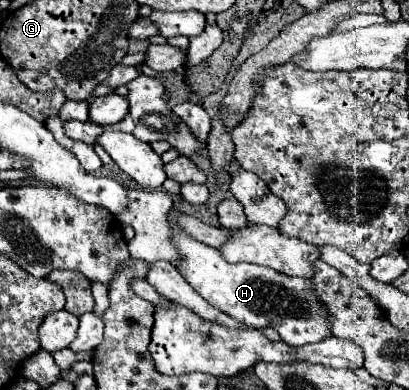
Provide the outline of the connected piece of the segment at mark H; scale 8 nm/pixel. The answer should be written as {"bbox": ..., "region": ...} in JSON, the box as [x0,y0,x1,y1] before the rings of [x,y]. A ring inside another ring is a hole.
{"bbox":[169,219,331,347],"region":[[[171,219],[169,227],[171,243],[179,253],[179,259],[175,263],[177,271],[213,307],[221,309],[223,313],[249,327],[273,327],[279,331],[281,339],[293,347],[319,343],[331,337],[331,321],[327,315],[327,307],[323,305],[323,301],[317,299],[315,285],[311,279],[289,277],[285,273],[255,263],[227,263],[219,249],[213,249],[193,239],[193,235],[179,225],[179,219]]]}

